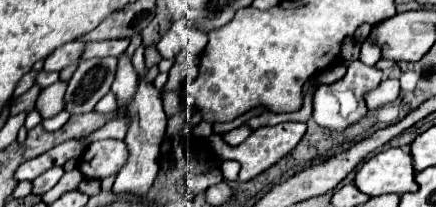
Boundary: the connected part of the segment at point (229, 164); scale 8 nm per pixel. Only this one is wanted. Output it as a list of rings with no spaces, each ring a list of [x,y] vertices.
[[[224,160],[220,169],[226,181],[236,181],[240,170],[240,164],[234,160]]]

